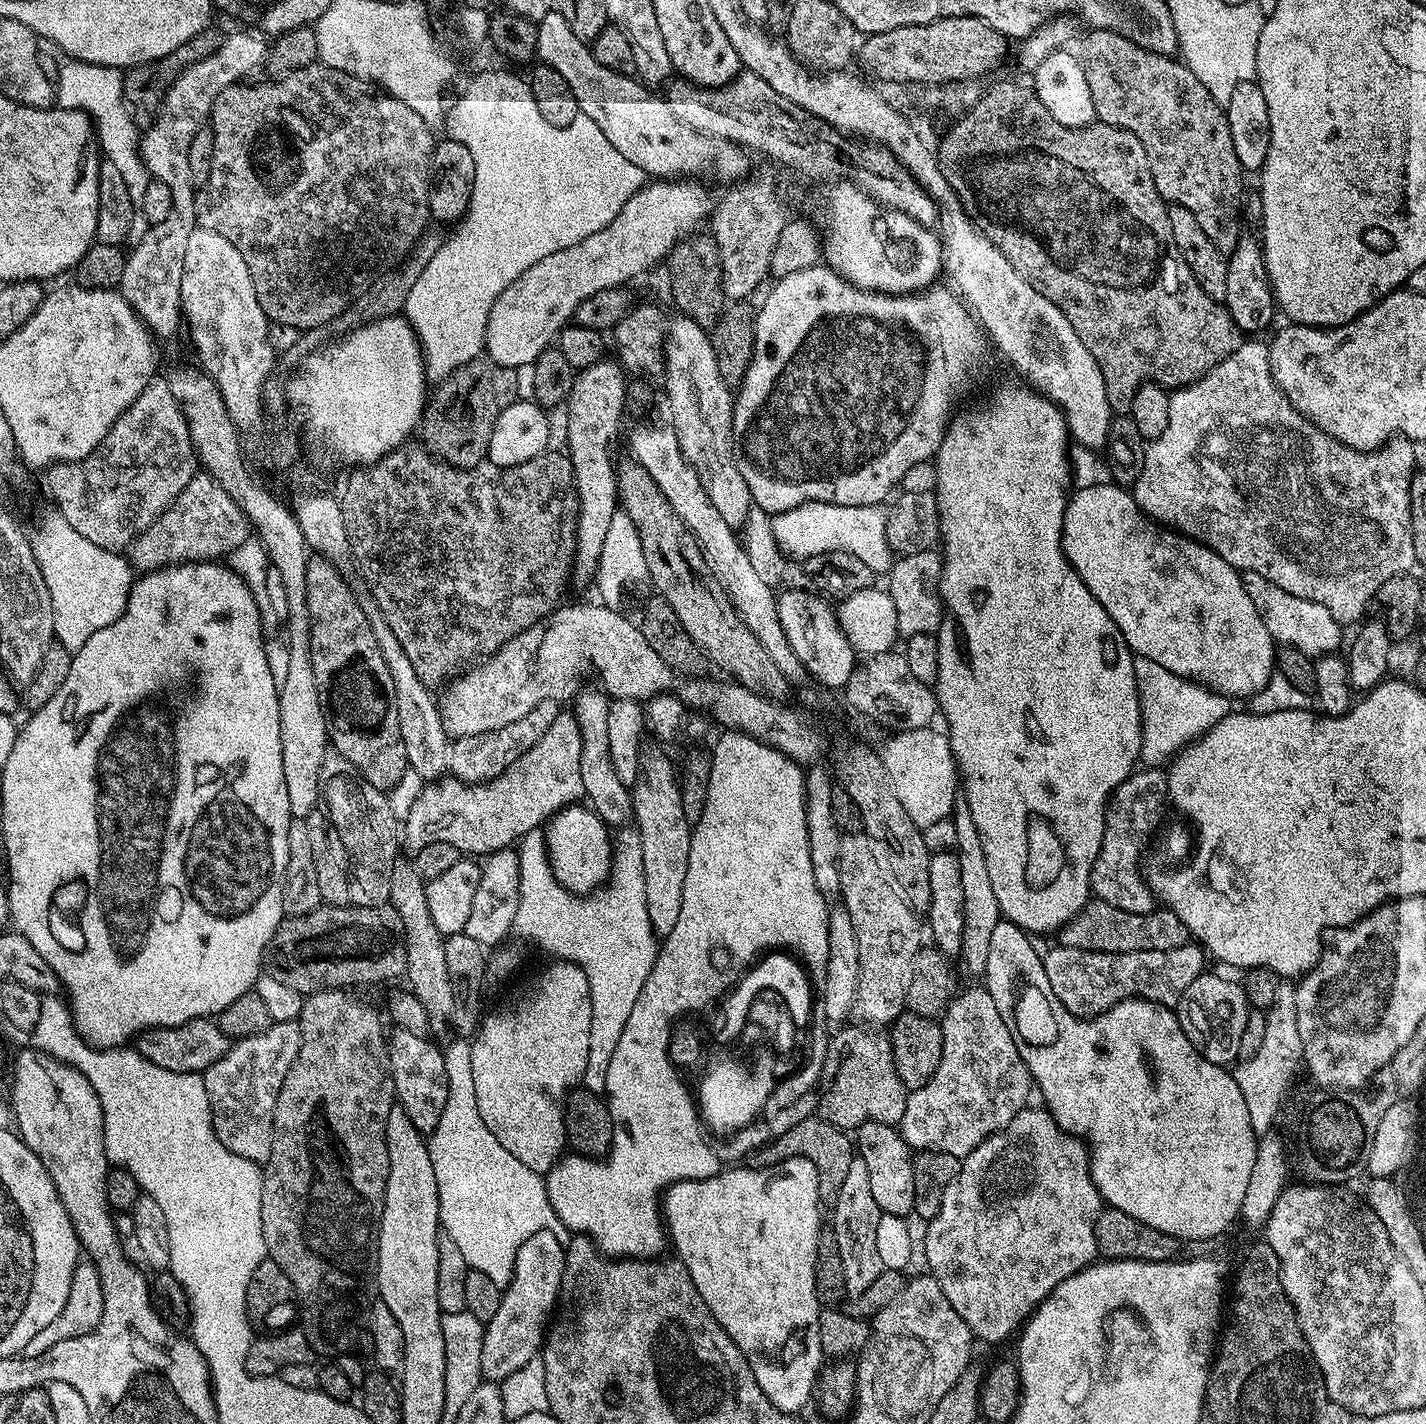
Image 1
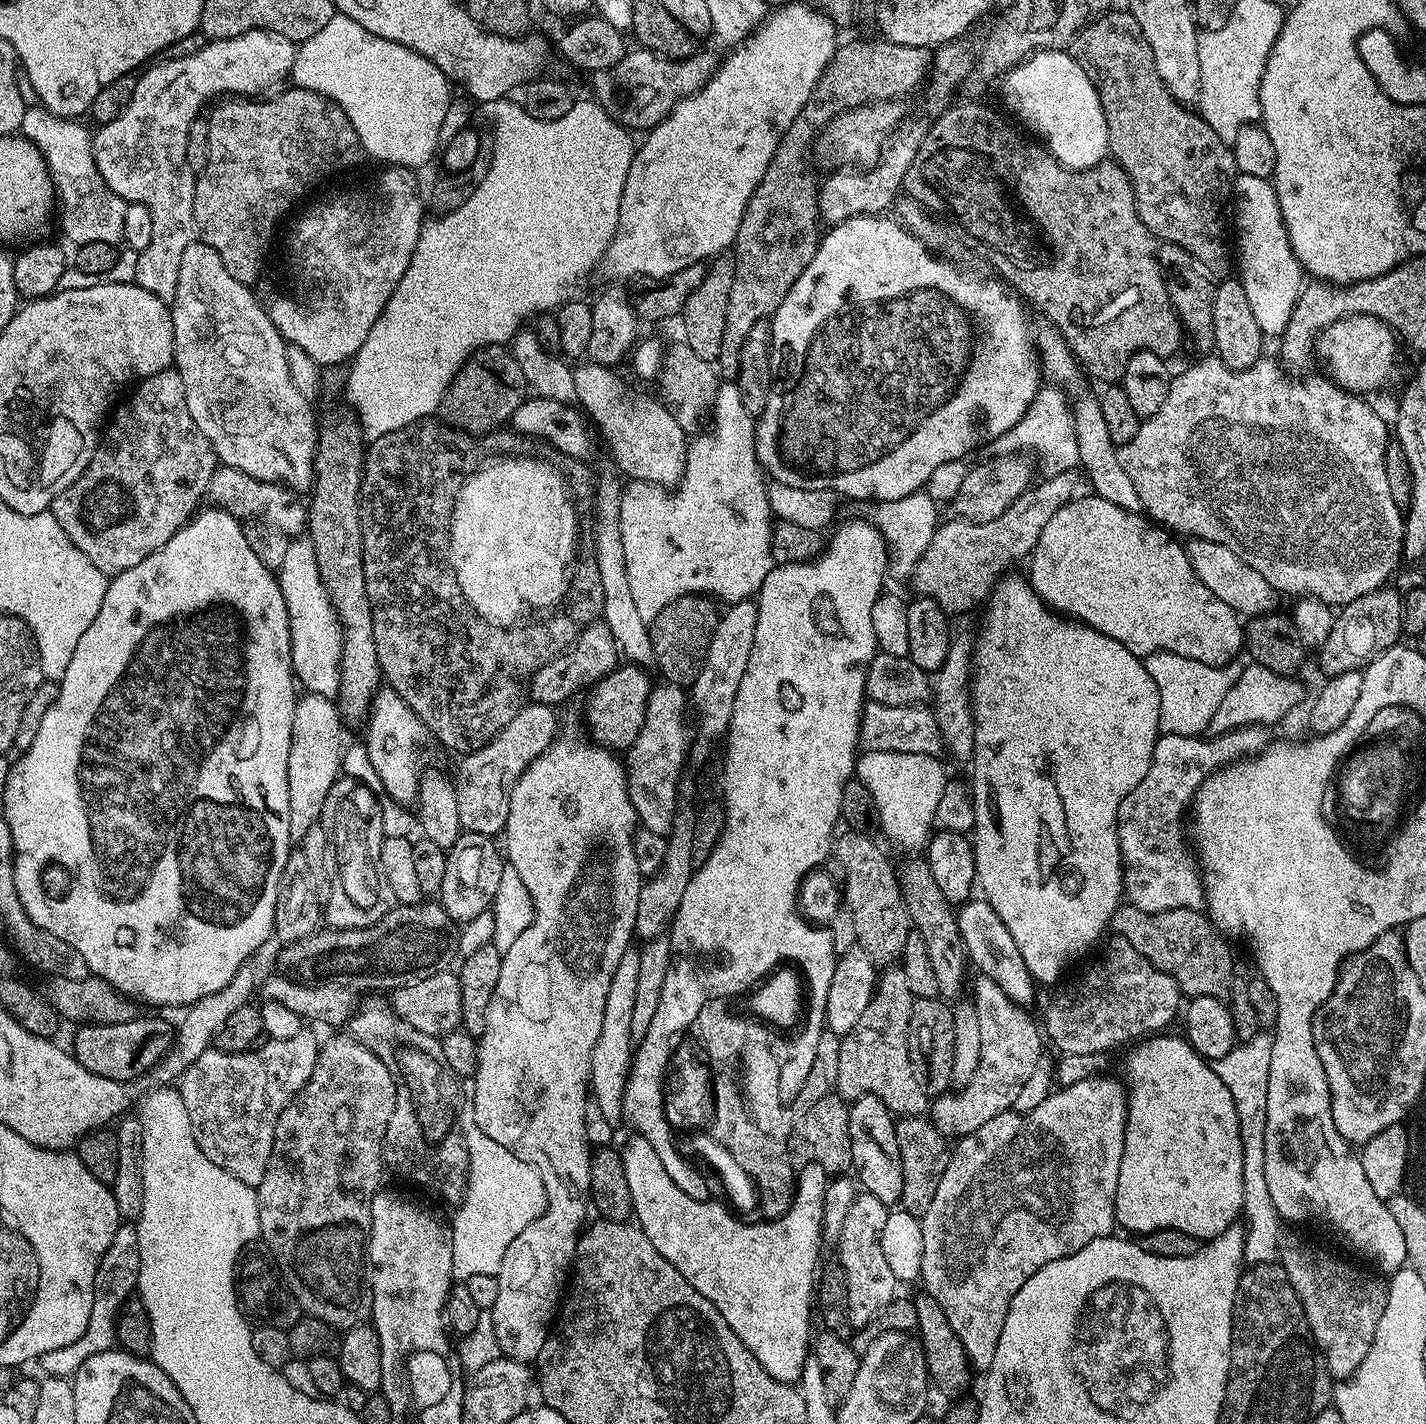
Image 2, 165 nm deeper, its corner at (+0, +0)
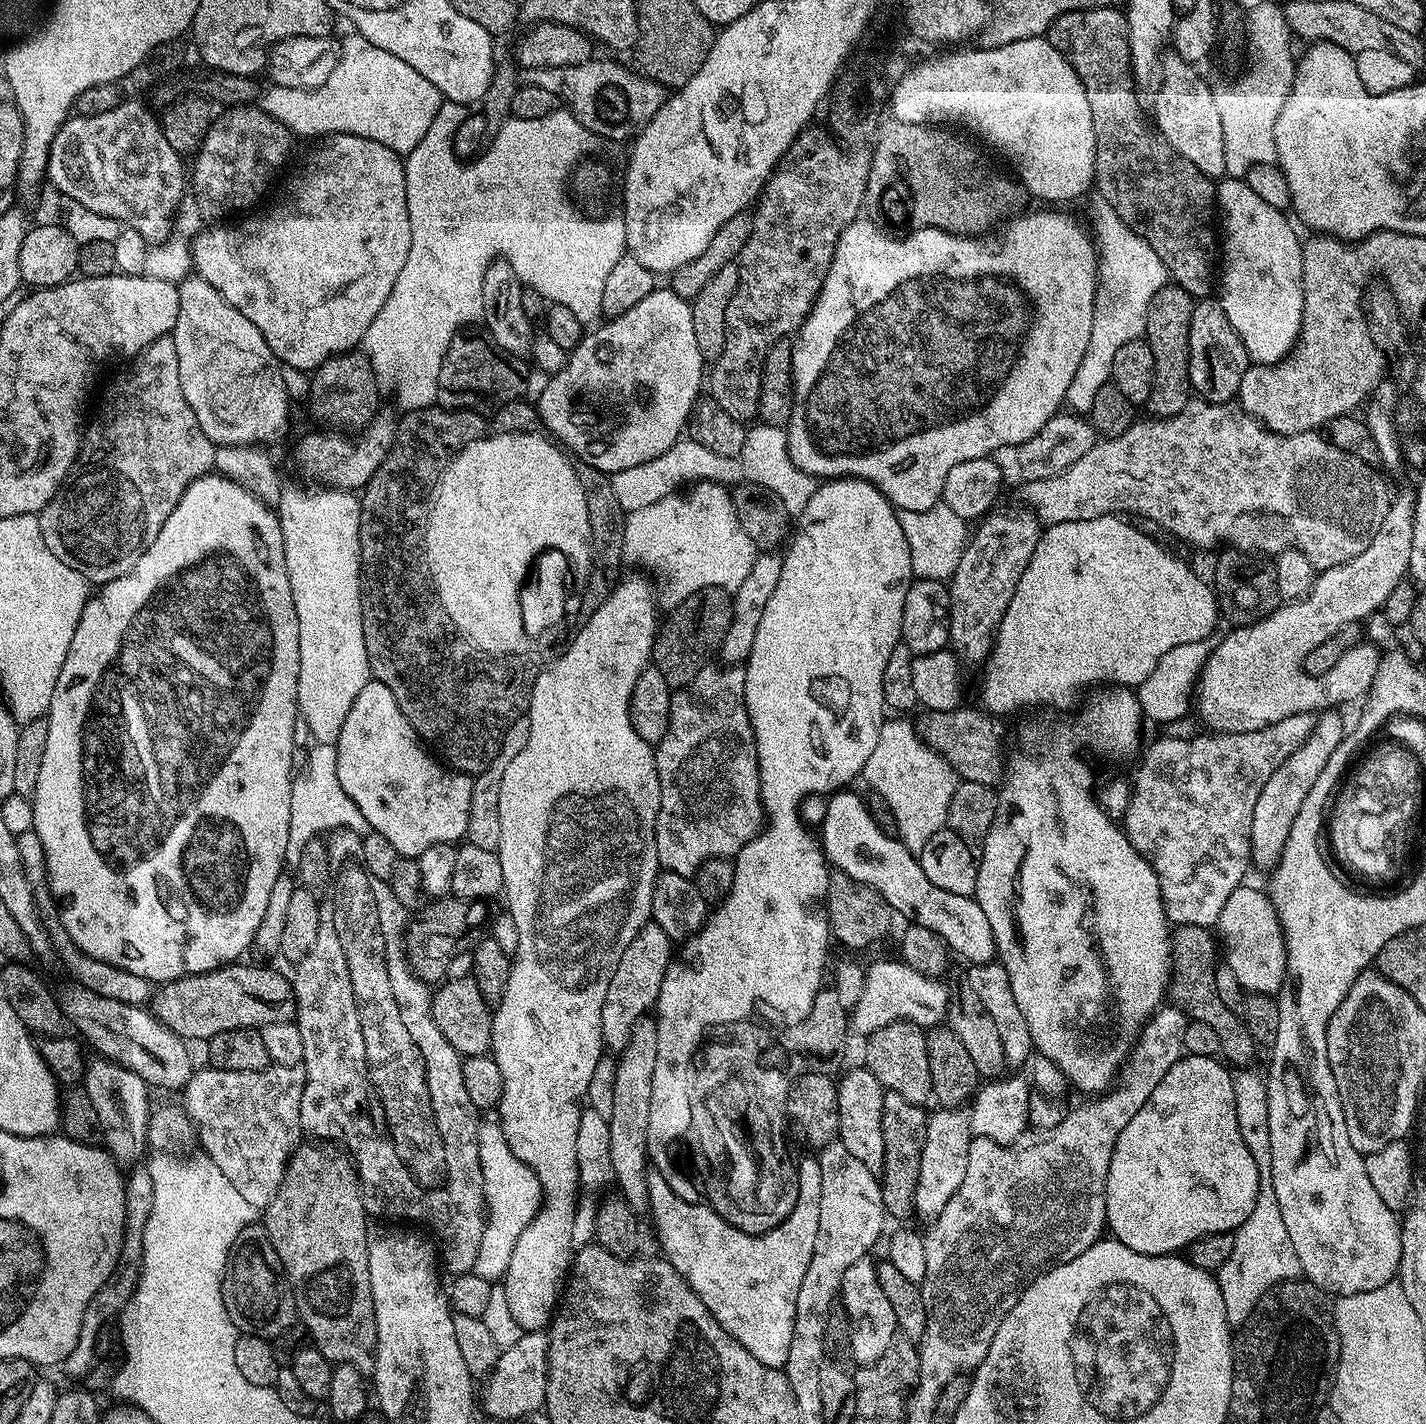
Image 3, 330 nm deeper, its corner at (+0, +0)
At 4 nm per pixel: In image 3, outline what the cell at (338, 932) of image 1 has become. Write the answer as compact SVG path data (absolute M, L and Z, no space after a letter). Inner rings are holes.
M440 898L433 904L436 905L426 909L417 920L415 917L408 924L407 932L402 936L402 952L407 957L409 968L429 986L435 985L447 977L447 966L461 947L460 939L467 932L474 931L484 919L486 919L485 921L489 919L489 905L484 902Z

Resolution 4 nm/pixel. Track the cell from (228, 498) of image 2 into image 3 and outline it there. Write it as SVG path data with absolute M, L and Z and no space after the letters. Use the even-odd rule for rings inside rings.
M384 406L355 439L334 430L308 432L296 444L296 460L300 463L301 470L310 479L316 480L312 482L317 485L345 490L363 489L364 485L370 482L374 470L382 466L386 454L390 454L390 446L396 437L397 423L397 413L392 413L388 406Z

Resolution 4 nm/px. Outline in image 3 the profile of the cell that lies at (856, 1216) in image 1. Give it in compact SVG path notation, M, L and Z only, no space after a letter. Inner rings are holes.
M863 1258L847 1267L838 1297L839 1303L843 1304L846 1314L850 1318L851 1359L857 1360L855 1363L860 1366L878 1362L878 1358L882 1358L882 1354L886 1354L886 1350L898 1336L894 1310L890 1306L890 1301L886 1299L881 1283L878 1282L876 1265L875 1259Z

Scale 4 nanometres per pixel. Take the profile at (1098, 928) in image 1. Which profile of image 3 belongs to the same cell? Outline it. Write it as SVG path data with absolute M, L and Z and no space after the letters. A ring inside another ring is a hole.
M1179 925L1171 933L1172 937L1172 978L1170 981L1170 1000L1175 1007L1180 1008L1188 1016L1189 1020L1206 1022L1218 1034L1220 1052L1225 1061L1233 1060L1236 1066L1244 1066L1247 1060L1252 1060L1258 1051L1258 1045L1246 1030L1238 1012L1232 1012L1218 998L1218 986L1216 985L1216 952L1218 956L1218 940L1209 929L1202 926Z

